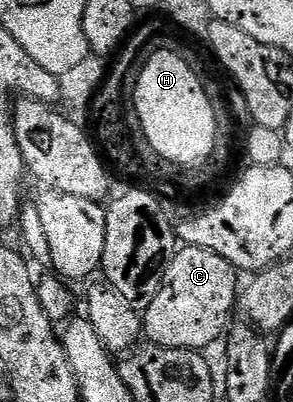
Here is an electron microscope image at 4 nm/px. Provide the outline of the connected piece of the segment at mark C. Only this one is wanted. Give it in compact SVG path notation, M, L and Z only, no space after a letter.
M187 245L181 249L161 271L158 291L142 314L142 328L153 345L202 352L218 337L219 341L227 329L226 317L233 306L235 309L240 294L240 274L231 262L224 260L224 256L216 256L216 252Z

